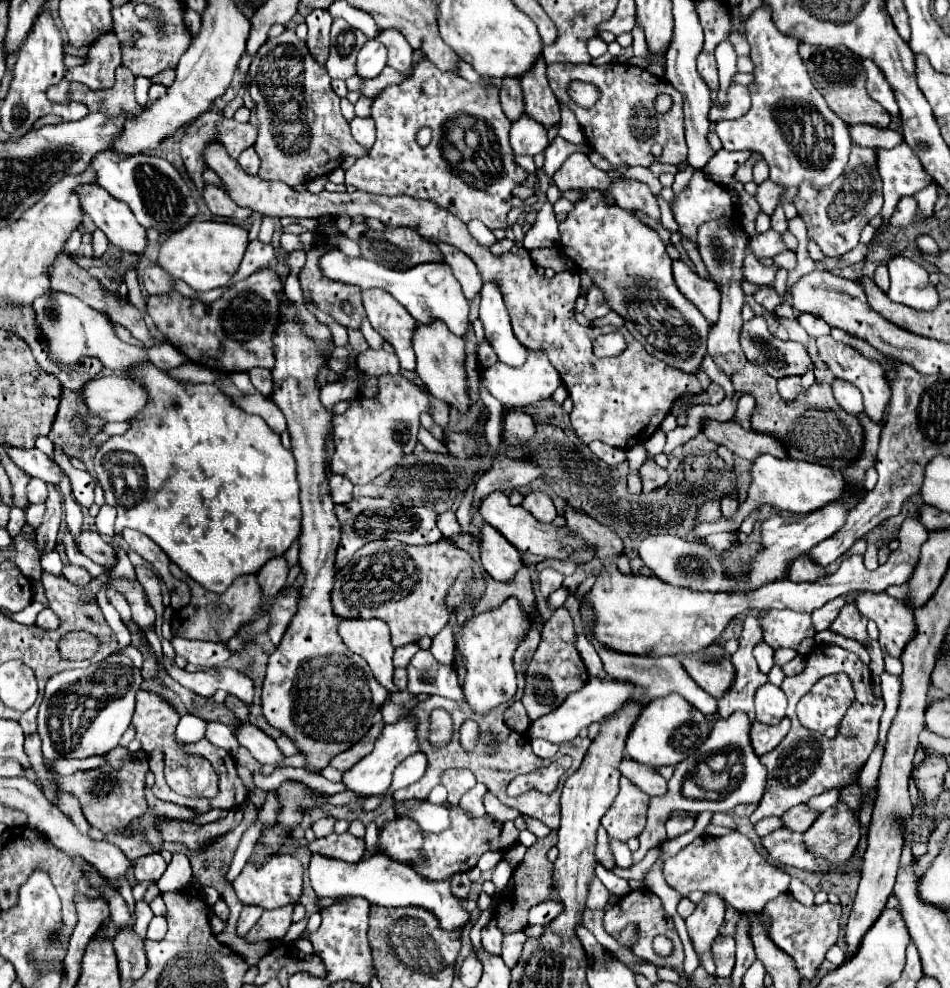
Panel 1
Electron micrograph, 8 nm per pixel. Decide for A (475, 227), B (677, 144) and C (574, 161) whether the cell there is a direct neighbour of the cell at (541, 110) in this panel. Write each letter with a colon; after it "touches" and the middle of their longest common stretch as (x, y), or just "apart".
A: apart
B: touches (550, 86)
C: apart

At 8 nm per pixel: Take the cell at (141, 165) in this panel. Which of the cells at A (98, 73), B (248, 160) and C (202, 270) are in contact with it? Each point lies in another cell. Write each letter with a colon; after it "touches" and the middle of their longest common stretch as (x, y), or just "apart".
A: apart
B: apart
C: touches (181, 227)

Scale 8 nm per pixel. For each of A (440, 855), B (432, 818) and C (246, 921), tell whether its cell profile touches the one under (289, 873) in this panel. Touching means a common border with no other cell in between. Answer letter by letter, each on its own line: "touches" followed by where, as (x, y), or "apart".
A: apart
B: apart
C: touches (255, 904)

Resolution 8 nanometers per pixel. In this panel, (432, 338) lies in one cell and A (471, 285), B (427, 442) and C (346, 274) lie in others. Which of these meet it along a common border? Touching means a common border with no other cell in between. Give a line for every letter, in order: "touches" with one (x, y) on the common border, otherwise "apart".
A: apart
B: apart
C: touches (442, 323)

